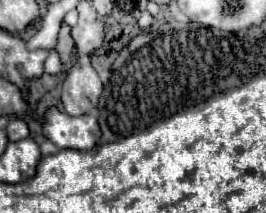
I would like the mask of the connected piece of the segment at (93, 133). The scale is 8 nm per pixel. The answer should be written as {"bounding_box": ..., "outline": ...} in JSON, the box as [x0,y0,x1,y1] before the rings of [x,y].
{"bounding_box":[43,109,101,151],"outline":[[[49,109],[45,119],[47,119],[47,123],[43,127],[43,133],[59,149],[91,151],[101,139],[99,121],[93,115],[71,117],[57,109]]]}

